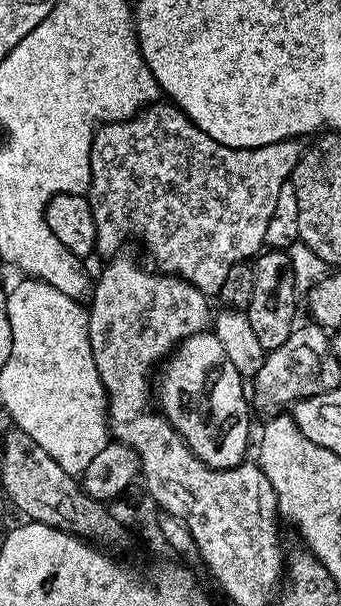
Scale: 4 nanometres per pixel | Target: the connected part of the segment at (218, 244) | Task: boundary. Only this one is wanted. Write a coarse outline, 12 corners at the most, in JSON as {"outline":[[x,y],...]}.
{"outline":[[173,104],[99,125],[94,249],[217,296],[303,156]]}

